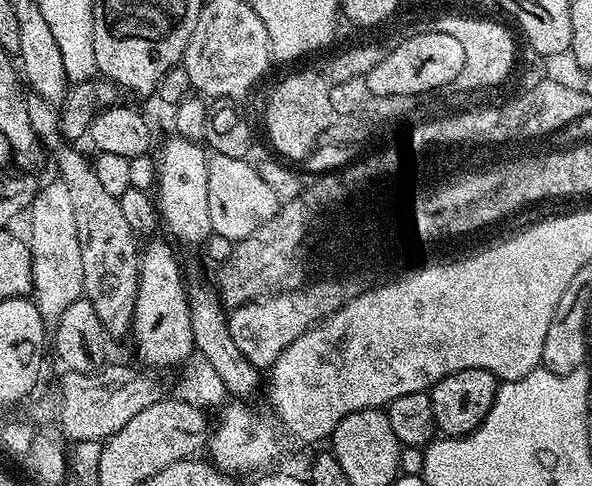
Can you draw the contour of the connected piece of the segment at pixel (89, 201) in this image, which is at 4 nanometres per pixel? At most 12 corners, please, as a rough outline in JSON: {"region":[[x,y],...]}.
{"region":[[29,92],[37,139],[74,204],[83,294],[114,339],[131,332],[140,245],[61,110]]}

